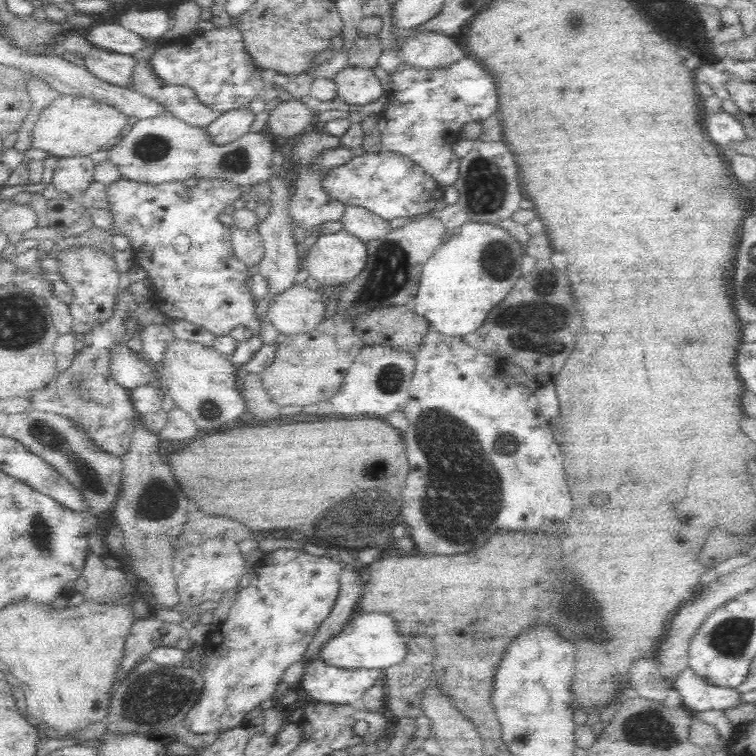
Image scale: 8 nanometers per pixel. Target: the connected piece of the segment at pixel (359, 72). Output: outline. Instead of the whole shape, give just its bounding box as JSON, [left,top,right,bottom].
[333,66,385,108]

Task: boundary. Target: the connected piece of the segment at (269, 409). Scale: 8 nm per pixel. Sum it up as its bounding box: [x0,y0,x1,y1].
[240,374,280,424]

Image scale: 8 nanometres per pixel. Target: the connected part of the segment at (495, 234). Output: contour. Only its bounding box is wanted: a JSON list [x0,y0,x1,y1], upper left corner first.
[411,220,524,337]

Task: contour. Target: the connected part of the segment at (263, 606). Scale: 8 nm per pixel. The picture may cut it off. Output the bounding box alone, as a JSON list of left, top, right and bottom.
[184,548,339,734]

